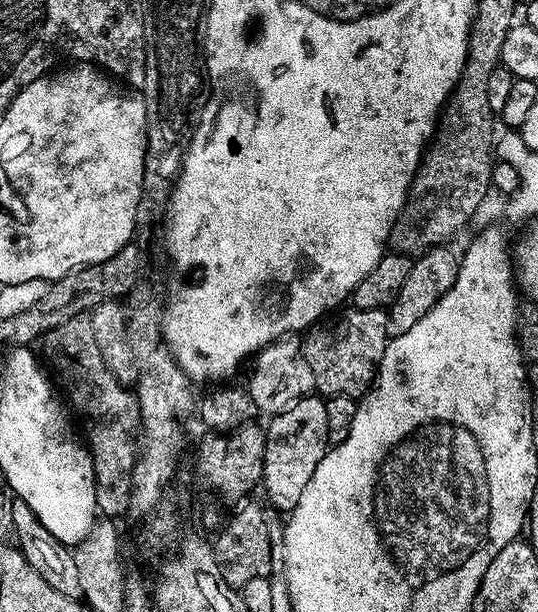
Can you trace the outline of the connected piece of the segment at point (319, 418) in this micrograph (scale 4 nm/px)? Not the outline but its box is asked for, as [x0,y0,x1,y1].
[263,396,330,512]

